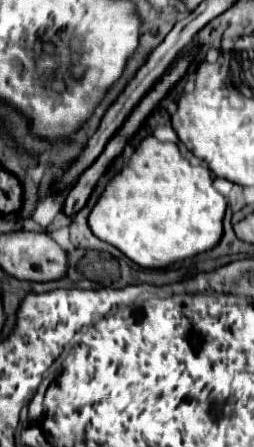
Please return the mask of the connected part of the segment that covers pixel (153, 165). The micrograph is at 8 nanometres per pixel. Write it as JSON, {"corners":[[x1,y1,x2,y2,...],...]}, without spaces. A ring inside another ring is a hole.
{"corners":[[148,135,134,149,130,163,114,179,110,179,88,217,88,225,98,239,114,245,140,267,162,269,174,261,212,249,222,237,226,205,226,199,212,185,212,173,208,167,190,165,174,143,162,143]]}

